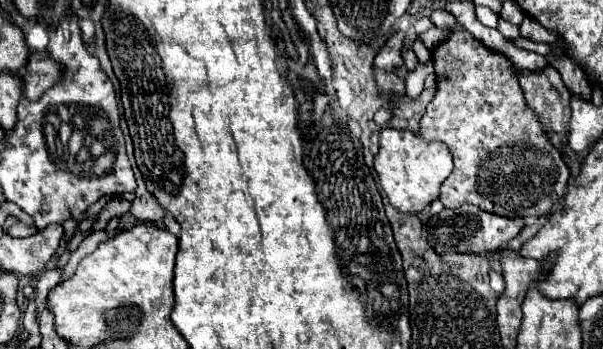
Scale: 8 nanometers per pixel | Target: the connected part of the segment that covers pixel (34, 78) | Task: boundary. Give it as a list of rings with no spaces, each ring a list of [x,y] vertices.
[[[32,52],[26,62],[24,94],[30,100],[38,100],[48,86],[56,84],[58,78],[60,78],[60,68],[56,68],[56,64],[52,64],[52,60],[48,60],[48,54],[46,52]]]

